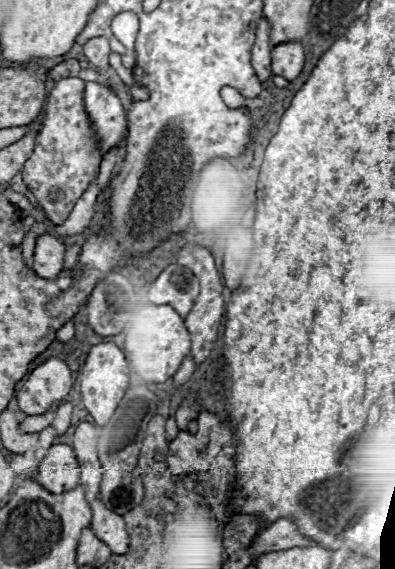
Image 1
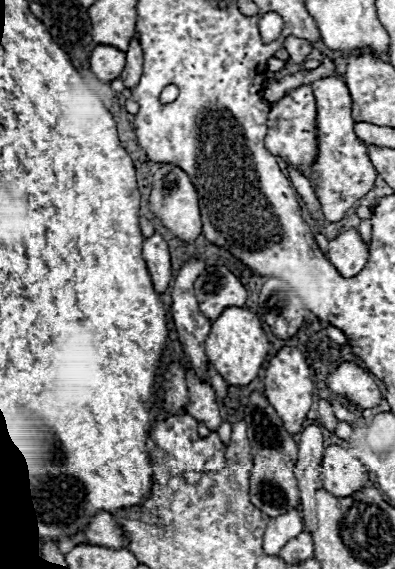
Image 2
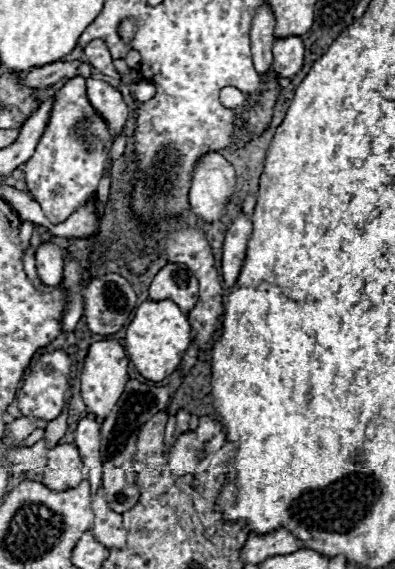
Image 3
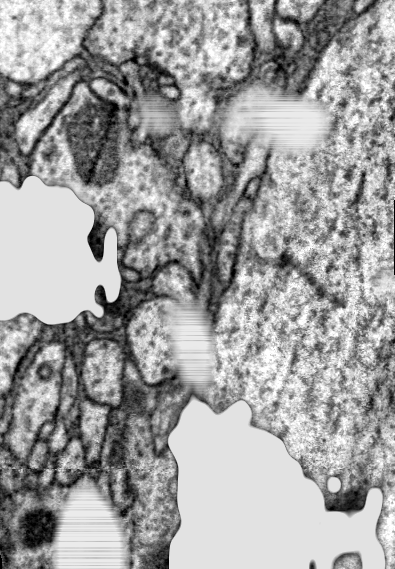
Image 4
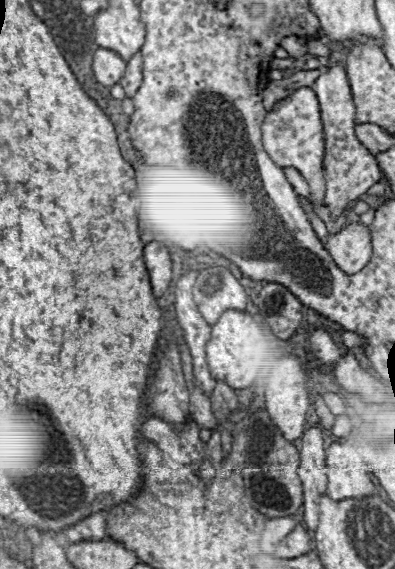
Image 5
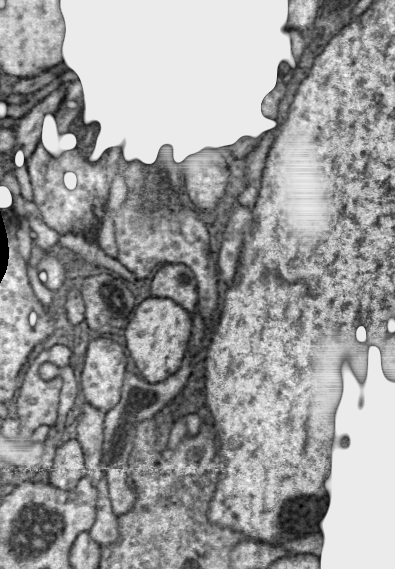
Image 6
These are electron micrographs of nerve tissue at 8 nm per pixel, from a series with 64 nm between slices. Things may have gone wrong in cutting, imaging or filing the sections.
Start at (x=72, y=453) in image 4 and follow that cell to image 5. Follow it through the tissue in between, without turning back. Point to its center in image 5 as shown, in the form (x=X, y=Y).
(x=347, y=477)

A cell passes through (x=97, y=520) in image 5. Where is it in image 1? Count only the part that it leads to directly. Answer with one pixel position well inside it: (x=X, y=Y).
(x=282, y=537)

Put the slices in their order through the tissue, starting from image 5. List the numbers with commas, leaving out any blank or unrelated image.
5, 2, 1, 3, 6, 4

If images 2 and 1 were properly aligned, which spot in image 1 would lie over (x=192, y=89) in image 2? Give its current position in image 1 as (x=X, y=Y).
(x=202, y=89)

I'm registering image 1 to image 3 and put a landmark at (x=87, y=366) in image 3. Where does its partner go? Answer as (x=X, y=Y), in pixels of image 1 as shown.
(x=87, y=366)

